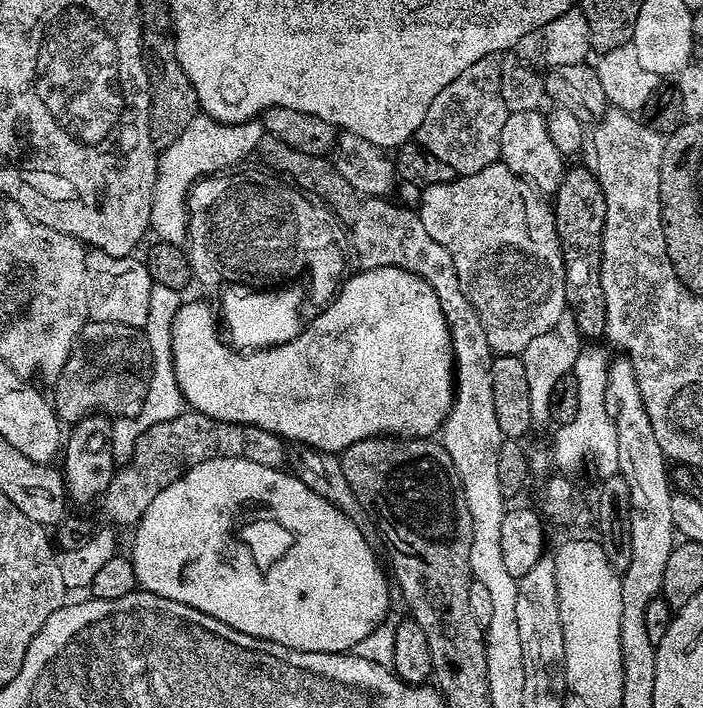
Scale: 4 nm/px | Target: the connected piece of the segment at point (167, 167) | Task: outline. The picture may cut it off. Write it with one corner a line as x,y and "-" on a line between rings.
196,115
178,134
178,138
166,149
159,153
156,165
156,185
152,199
152,222
150,225
153,233
157,232
159,239
165,244
183,245
188,239
188,192
198,180
213,174
223,174
235,169
248,155
255,153
260,147
260,139
265,136
264,125
259,119
247,120
241,124
219,124
210,116

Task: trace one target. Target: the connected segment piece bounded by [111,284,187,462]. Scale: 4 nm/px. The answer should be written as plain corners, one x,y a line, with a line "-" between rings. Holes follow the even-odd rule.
153,284
150,290
149,313
146,326
142,331
150,346
151,364
156,367
156,372
151,377
152,387
148,392
148,402
144,404
144,408
148,408
148,404
156,404
156,416
148,416
148,420
140,420
140,416
137,416
133,419
112,422
111,448
113,456
118,462
126,462
131,459
133,447
142,433
160,422
172,421
187,409
184,395
181,388
177,386
177,376
173,370
173,322
177,316
177,310
184,302
184,298
181,296
183,295
179,289
161,284
-
136,424
140,424
140,428
136,428
-
120,440
128,440
128,444
120,444

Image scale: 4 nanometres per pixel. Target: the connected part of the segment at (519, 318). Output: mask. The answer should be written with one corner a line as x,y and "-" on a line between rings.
503,162
486,166
486,170
478,170
478,174
457,176
456,179
445,184
435,184
419,193
420,208
418,207
418,215
422,226
426,226
426,234
430,234
430,238
434,238
434,242
438,242
438,246
446,246
450,258
454,258
454,270
458,274
458,286
462,286
462,294
466,294
466,302
470,302
470,306
474,306
474,310
482,322
482,330
486,330
486,342
490,342
493,353
501,356
520,356
526,350
526,346
538,334
545,333
558,322
558,318
561,318
566,311
568,303
566,298
566,270
564,269
562,246
556,229
556,213
553,205
549,201
547,204
539,194
541,195
529,181
525,180
523,176
514,175

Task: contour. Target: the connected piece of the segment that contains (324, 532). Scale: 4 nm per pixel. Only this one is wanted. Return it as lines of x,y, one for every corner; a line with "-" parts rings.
210,458
170,482
170,486
166,486
166,490
162,490
162,494
158,494
158,498
154,498
150,506
146,506
134,532
136,537
132,540
130,559
137,585
143,591
182,602
210,618
218,618
218,622
226,622
226,626
242,634
250,634
254,638
303,652
351,653
356,644
369,636
376,625
387,617
384,615
388,612
388,580
368,545
369,537
364,536
358,526
354,526
354,522
350,522
346,514
342,514
342,510
330,506
326,498
314,494
314,490
310,490
310,486
292,475
291,471
258,466
258,462
246,462
246,458

